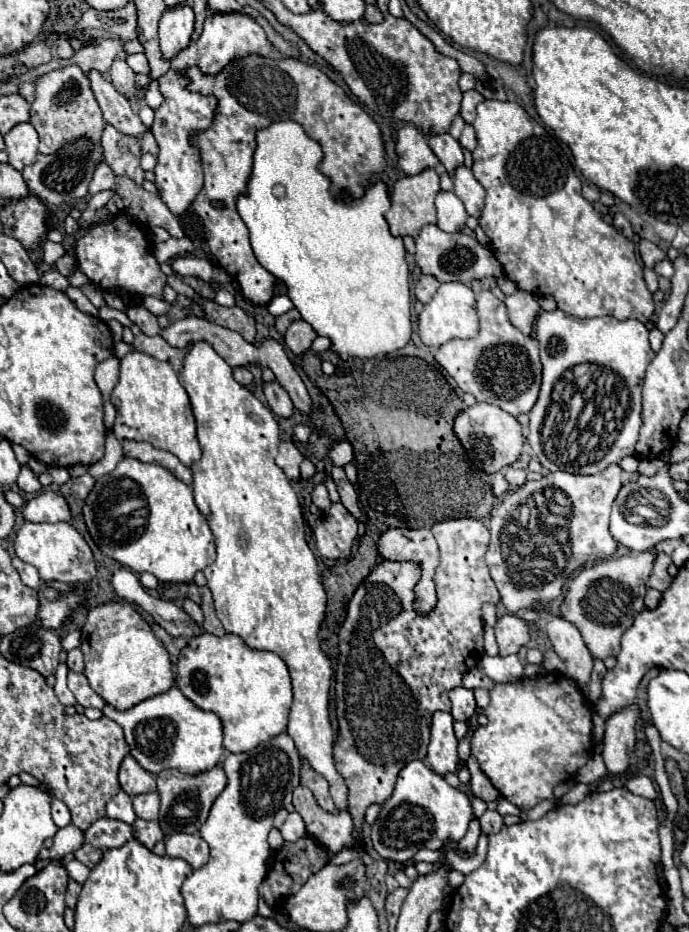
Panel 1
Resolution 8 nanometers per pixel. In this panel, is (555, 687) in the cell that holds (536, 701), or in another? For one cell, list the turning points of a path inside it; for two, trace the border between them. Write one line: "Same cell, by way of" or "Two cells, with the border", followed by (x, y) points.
Same cell, by way of (534, 701), (530, 693)

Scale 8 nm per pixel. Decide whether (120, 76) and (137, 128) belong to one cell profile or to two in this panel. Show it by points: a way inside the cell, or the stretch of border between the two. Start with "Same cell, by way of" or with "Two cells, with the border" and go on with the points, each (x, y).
Two cells, with the border (108, 76), (115, 89), (133, 102)

